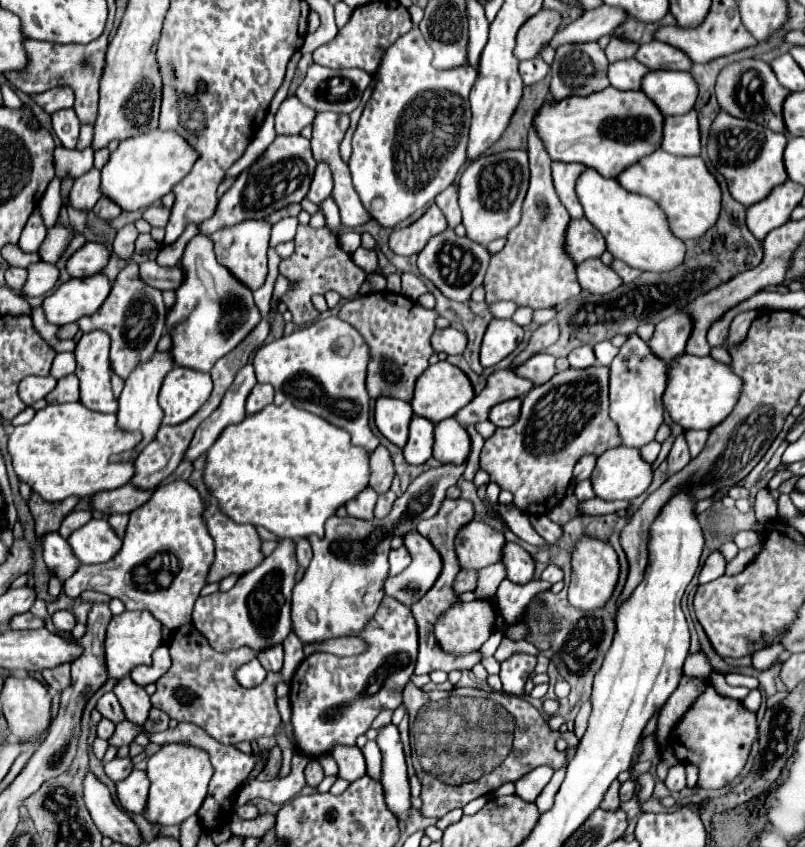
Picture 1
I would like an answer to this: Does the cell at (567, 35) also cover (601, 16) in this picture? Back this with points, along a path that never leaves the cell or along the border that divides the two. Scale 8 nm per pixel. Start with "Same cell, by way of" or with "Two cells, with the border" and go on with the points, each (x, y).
Same cell, by way of (584, 33)

